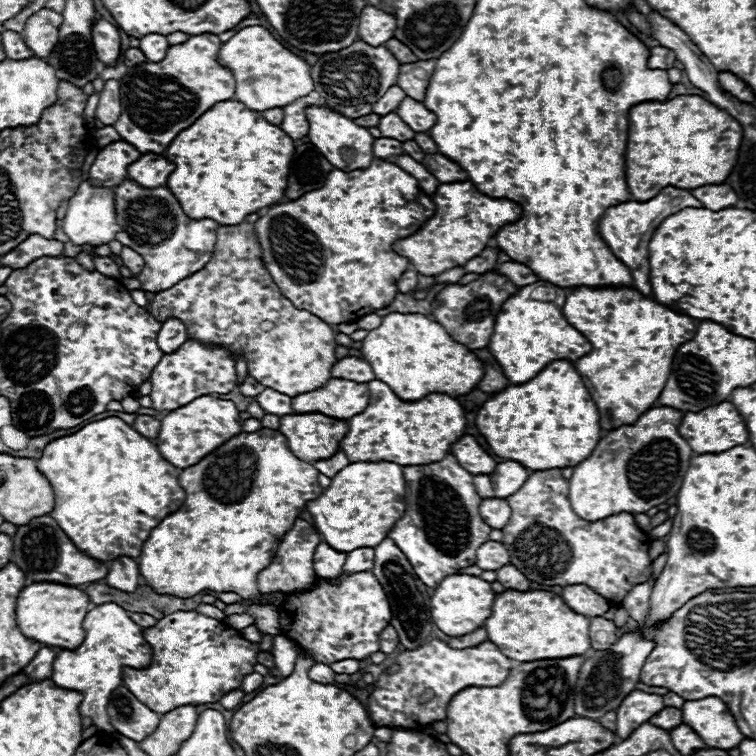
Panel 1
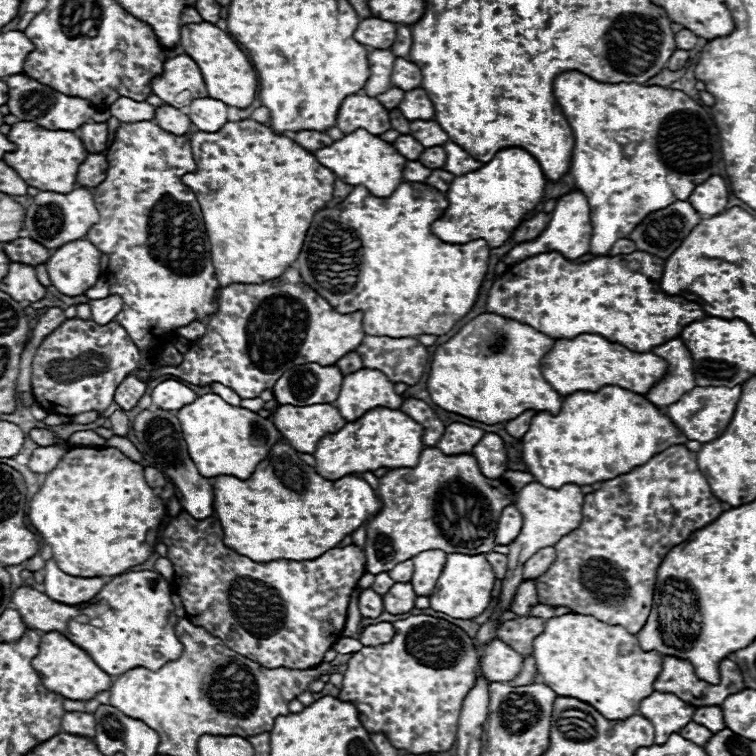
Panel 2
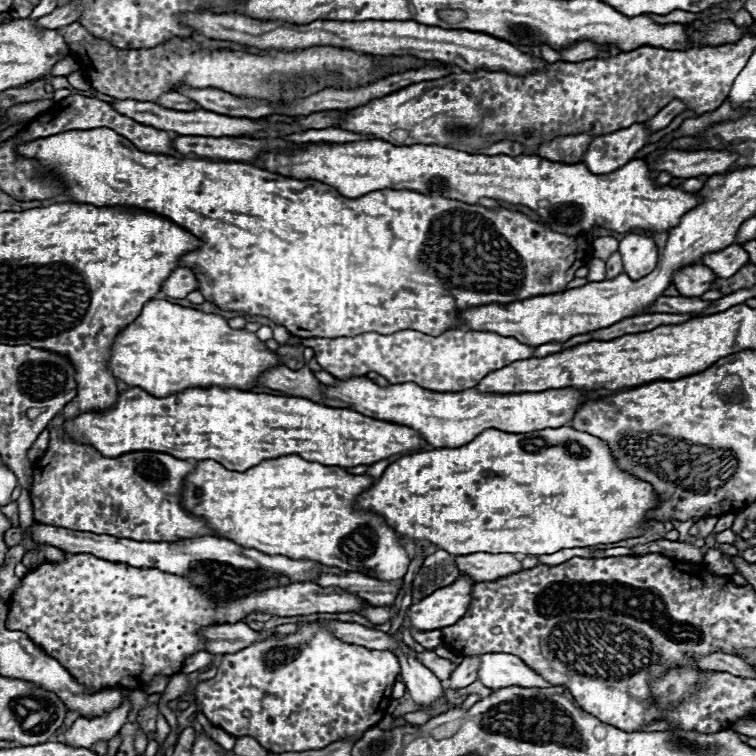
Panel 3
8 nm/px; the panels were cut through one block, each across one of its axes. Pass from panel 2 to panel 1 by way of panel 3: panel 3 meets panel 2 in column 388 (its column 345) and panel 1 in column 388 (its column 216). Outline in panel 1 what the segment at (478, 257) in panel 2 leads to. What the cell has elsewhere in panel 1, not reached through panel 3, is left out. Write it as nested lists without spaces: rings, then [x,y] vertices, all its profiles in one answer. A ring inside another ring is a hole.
[[[374,158],[366,170],[342,172],[332,170],[322,188],[306,192],[298,200],[274,204],[256,222],[256,236],[264,252],[264,266],[276,280],[280,292],[300,310],[320,316],[328,324],[356,322],[358,318],[392,304],[398,294],[398,280],[410,268],[408,258],[398,256],[392,244],[414,234],[428,218],[434,216],[432,198],[396,164]],[[298,222],[306,230],[298,230]],[[364,308],[364,310],[362,310]]]

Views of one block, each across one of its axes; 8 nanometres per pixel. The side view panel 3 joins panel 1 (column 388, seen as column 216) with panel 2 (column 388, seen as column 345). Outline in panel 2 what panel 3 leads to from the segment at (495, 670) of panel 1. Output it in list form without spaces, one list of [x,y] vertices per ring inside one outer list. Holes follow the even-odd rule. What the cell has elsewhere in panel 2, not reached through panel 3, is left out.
[[[408,616],[394,622],[394,638],[388,644],[364,646],[360,652],[352,654],[348,668],[344,672],[344,682],[340,688],[340,700],[352,702],[358,710],[360,724],[368,732],[384,732],[394,748],[408,750],[412,754],[426,752],[446,752],[456,742],[456,726],[462,708],[462,700],[476,682],[478,652],[476,640],[470,638],[462,628],[434,616]]]

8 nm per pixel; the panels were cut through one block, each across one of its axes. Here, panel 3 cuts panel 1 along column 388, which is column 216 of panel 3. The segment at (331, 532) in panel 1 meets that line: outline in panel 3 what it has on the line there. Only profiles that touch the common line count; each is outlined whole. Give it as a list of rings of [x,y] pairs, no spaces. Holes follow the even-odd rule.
[[[296,454],[264,460],[246,472],[232,472],[214,460],[202,460],[186,478],[182,504],[192,514],[202,516],[220,536],[244,548],[282,556],[304,556],[308,560],[320,560],[322,564],[344,568],[346,572],[360,572],[360,568],[368,568],[378,580],[400,580],[410,564],[410,556],[400,542],[400,534],[386,522],[384,516],[356,508],[358,496],[372,484],[372,476],[348,474],[344,468],[306,462]]]

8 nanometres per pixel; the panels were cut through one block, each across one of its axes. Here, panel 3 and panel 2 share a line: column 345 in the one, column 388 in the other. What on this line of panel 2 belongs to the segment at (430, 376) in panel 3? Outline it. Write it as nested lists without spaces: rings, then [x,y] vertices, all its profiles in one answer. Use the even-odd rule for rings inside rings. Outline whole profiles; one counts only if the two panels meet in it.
[[[364,336],[356,348],[366,368],[380,370],[392,382],[416,384],[424,374],[430,354],[416,338]]]

